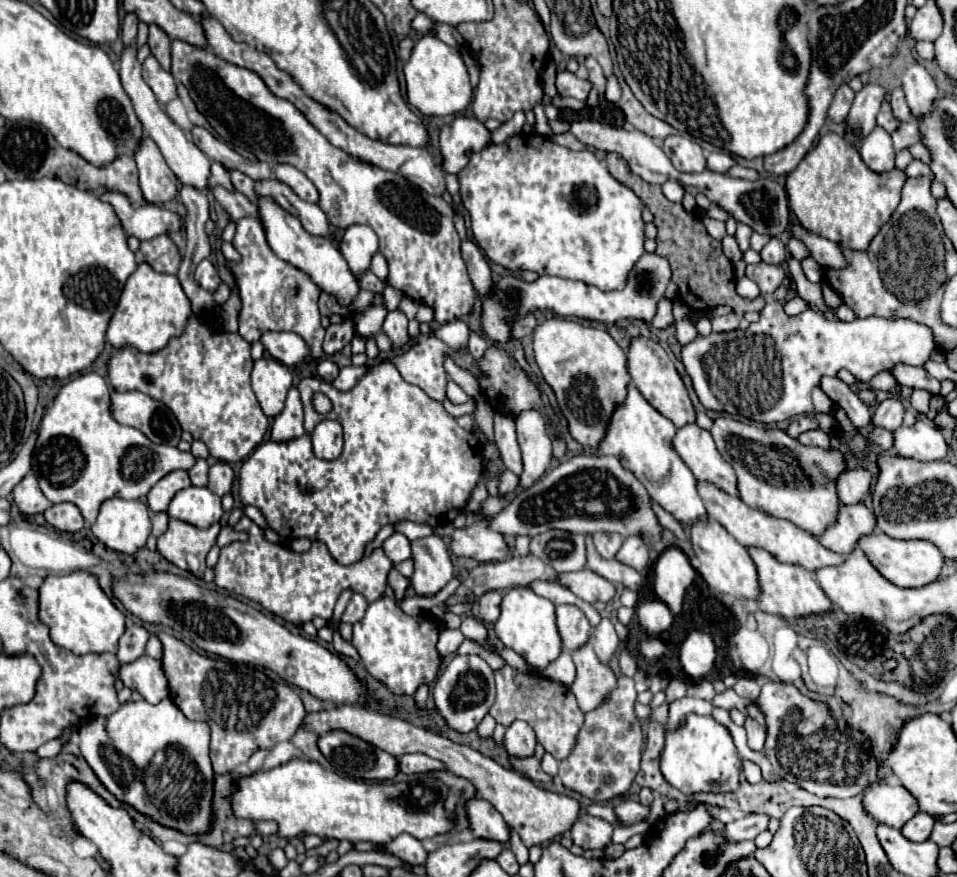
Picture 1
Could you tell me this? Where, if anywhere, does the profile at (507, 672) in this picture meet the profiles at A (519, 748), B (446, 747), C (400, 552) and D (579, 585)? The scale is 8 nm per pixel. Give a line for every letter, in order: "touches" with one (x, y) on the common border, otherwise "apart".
A: touches (529, 725)
B: apart
C: apart
D: apart

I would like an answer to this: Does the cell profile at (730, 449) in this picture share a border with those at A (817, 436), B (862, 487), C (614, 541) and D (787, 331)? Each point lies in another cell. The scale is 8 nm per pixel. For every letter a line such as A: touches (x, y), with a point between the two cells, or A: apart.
A: touches (812, 445)
B: touches (835, 485)
C: apart
D: touches (754, 422)

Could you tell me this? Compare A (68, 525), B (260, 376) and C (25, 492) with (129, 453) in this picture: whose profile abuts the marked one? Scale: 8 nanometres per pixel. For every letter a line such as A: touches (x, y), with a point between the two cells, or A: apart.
A: touches (77, 507)
B: apart
C: touches (40, 489)

